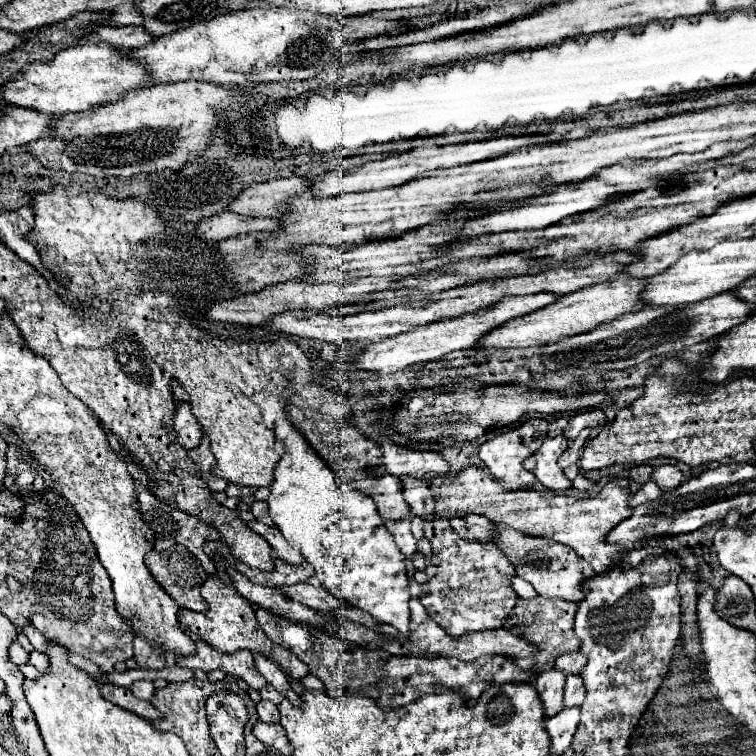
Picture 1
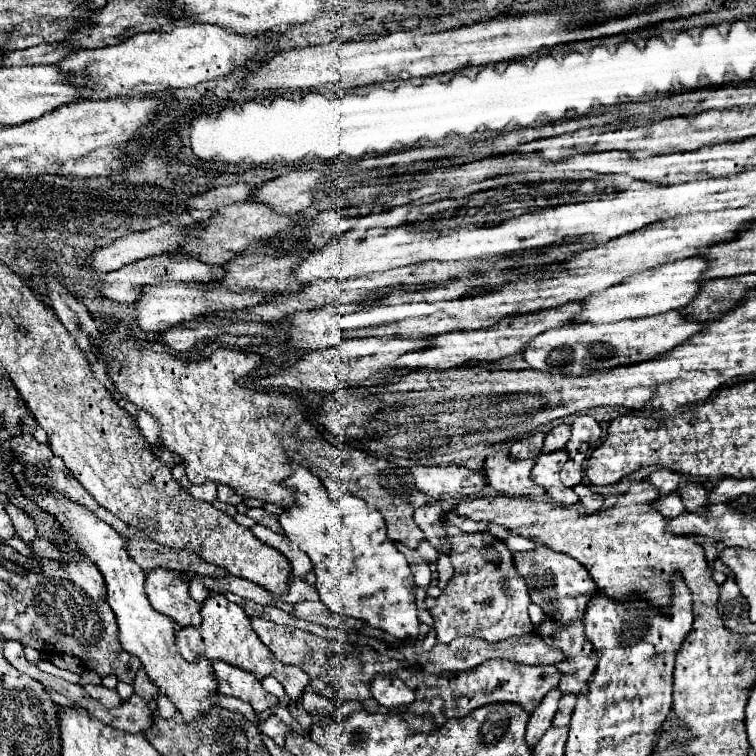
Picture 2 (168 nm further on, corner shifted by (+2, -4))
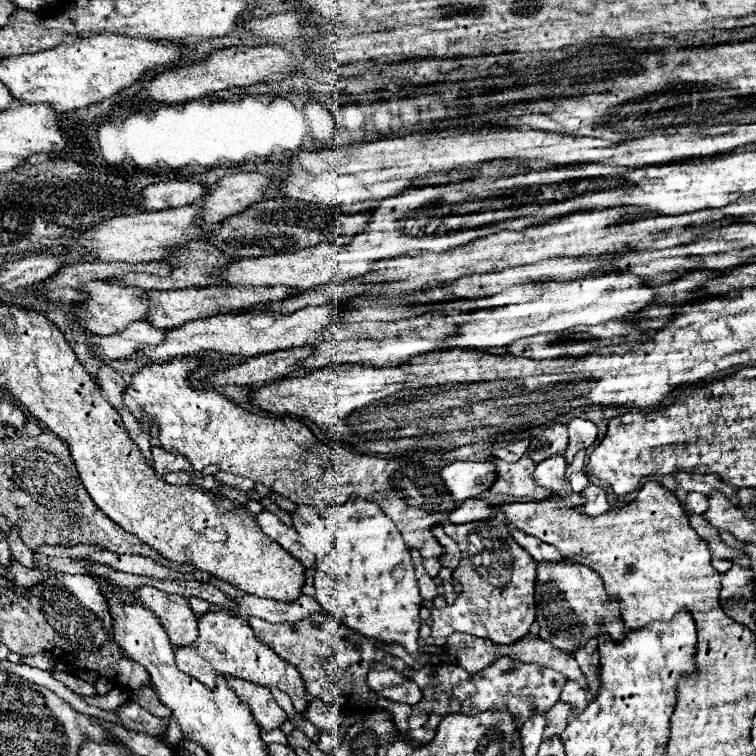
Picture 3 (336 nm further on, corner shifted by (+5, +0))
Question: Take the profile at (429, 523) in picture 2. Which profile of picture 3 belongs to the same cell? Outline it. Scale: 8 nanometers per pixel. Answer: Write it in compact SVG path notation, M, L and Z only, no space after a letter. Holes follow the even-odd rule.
M442 524L432 526L432 534L436 536L436 540L438 540L438 542L442 544L442 548L444 548L444 554L442 554L442 558L440 558L442 566L448 566L448 568L454 570L454 568L458 566L458 562L460 562L460 548L458 548L458 544L444 534Z

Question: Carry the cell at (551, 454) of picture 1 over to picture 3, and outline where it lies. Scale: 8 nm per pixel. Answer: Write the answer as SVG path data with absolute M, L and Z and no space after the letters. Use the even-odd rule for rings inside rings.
M556 454L556 456L550 456L548 460L542 460L534 474L532 474L532 480L548 490L552 490L554 494L558 496L570 496L572 490L566 482L566 476L564 476L564 470L566 470L566 460L564 456Z

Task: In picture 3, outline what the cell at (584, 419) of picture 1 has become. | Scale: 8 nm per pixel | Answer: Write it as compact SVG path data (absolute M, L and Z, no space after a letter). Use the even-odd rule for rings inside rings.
M574 418L568 422L568 434L570 434L570 442L566 448L566 460L570 460L570 456L574 456L578 450L588 448L596 442L598 436L598 428L594 422L584 420L584 418Z

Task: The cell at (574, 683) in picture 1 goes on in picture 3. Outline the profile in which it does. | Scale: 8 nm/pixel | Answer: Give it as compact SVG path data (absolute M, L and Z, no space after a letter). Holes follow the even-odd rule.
M556 702L548 712L546 712L546 728L544 728L544 740L552 736L560 736L566 728L566 720L570 714L570 706L564 702Z

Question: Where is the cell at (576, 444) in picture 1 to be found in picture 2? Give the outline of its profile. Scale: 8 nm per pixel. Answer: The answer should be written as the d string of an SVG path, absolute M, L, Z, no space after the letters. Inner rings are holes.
M583 458L579 460L569 460L563 470L561 470L561 482L569 488L577 486L583 482Z

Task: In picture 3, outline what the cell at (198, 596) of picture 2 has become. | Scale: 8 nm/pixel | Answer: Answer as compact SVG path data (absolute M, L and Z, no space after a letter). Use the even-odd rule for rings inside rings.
M190 596L190 598L188 598L188 602L190 602L190 608L194 610L194 614L196 614L196 616L202 616L204 612L208 612L208 610L212 608L212 604L210 604L210 602L206 602L204 598Z

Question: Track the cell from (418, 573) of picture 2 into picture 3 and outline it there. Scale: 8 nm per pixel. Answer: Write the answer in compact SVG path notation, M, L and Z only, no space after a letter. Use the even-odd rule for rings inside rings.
M428 574L420 576L420 578L418 578L418 584L420 584L420 594L422 594L424 600L432 600L432 598L438 594L438 592L436 592L436 584L434 584L434 580L432 580Z

